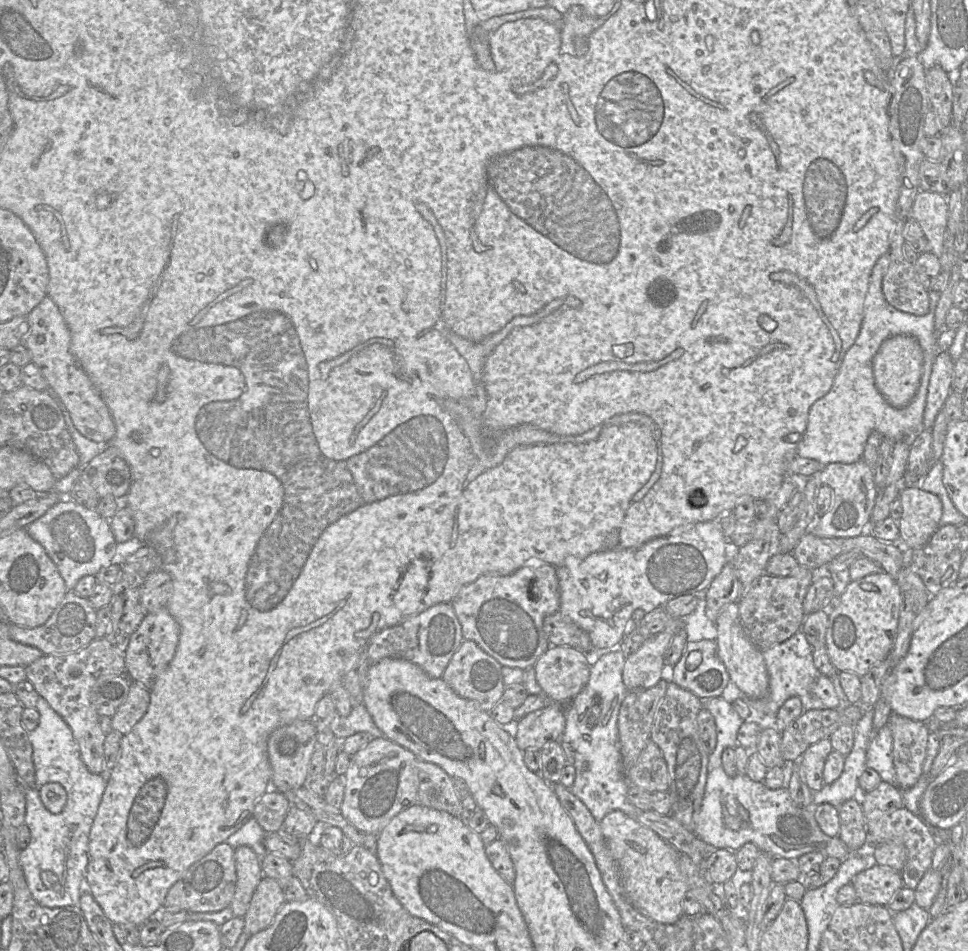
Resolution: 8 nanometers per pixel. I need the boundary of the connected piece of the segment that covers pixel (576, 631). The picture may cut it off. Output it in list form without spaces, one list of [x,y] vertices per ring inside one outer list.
[[[560,612],[544,618],[543,631],[550,646],[572,647],[585,654],[594,649],[589,634]]]

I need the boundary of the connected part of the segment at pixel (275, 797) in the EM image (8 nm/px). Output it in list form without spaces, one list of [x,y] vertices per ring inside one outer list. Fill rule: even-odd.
[[[270,788],[256,802],[253,817],[266,833],[282,829],[291,804],[284,793]]]

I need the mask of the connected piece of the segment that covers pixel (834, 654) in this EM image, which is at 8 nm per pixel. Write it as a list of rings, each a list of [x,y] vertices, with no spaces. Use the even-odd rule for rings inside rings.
[[[883,570],[850,581],[840,598],[831,606],[826,631],[828,655],[838,672],[853,672],[862,677],[889,656],[896,640],[901,603],[901,591],[897,580]]]

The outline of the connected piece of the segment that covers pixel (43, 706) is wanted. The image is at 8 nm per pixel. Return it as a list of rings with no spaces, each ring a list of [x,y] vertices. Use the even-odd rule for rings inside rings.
[[[41,696],[37,700],[36,709],[40,715],[39,723],[35,729],[28,732],[32,745],[36,787],[25,788],[24,822],[28,826],[31,836],[28,846],[20,851],[19,861],[29,891],[41,906],[48,908],[75,906],[79,905],[81,894],[86,890],[89,836],[106,789],[106,778],[102,774],[92,773],[88,770],[81,758],[78,743],[74,739],[70,727]],[[49,782],[61,784],[67,793],[66,804],[58,814],[48,811],[40,799],[38,788]]]

